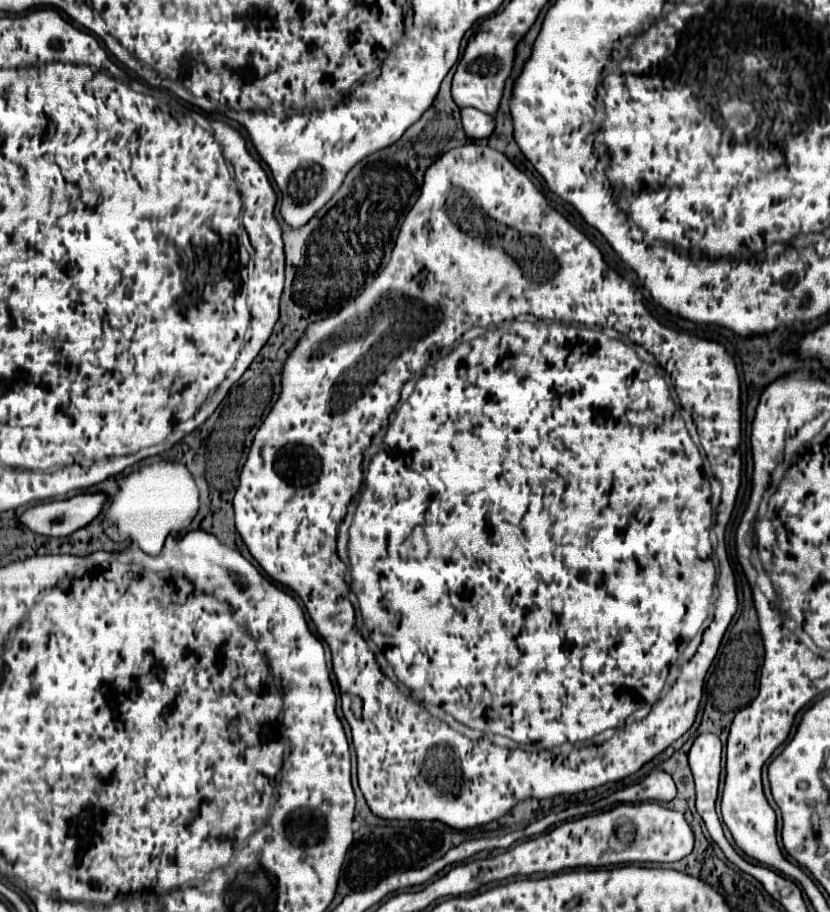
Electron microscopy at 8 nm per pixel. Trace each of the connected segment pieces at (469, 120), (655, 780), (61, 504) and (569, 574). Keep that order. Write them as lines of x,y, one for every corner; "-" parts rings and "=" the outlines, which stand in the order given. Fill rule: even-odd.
462,108
462,126
470,138
488,138
494,132
496,120
474,108
=
652,772
640,784
624,788
612,796
612,802
626,804
626,802
642,802
642,800
660,800
670,802
676,798
676,786
670,774
666,772
=
104,492
76,494
68,500
32,506
20,516
20,520
42,536
70,536
78,528
90,524
102,512
106,500
108,494
=
466,144
466,146
460,146
460,148
452,148
452,150
448,150
448,152
444,152
444,154
442,154
442,156
440,156
440,158
438,158
438,160
436,160
436,162
434,162
434,164
432,164
432,166
430,166
430,168
428,168
428,170
426,170
426,174
424,174
424,186
422,186
422,194
420,194
420,198
418,198
418,202
416,202
416,204
414,204
414,206
412,206
412,210
410,210
410,212
408,212
408,214
406,214
406,220
404,220
404,222
402,222
402,228
400,228
400,234
398,234
398,242
396,242
396,246
394,246
394,250
392,250
392,256
390,256
390,262
388,262
388,264
386,264
386,268
384,268
384,270
382,270
382,272
378,272
378,274
376,274
376,276
374,276
374,278
371,278
371,279
370,279
370,280
368,280
368,286
367,286
367,287
366,287
366,290
364,290
364,292
361,292
361,293
360,293
360,294
359,294
359,295
358,295
358,296
356,296
356,297
354,297
354,298
352,298
352,297
350,297
350,298
349,298
349,299
348,299
348,300
347,300
347,302
345,302
345,304
344,304
344,306
343,306
343,305
342,305
342,306
341,306
341,308
340,308
340,312
338,312
338,314
334,314
334,316
330,316
330,318
324,318
324,320
318,320
318,322
310,322
310,324
308,324
308,328
306,328
306,330
304,330
304,334
302,334
302,336
300,336
300,340
298,340
298,344
296,344
296,346
294,346
294,350
292,350
292,352
290,352
290,354
288,354
288,358
286,358
286,362
284,362
284,366
282,366
282,380
280,380
280,386
282,386
282,390
280,390
280,396
278,396
278,400
276,400
276,404
274,404
274,406
272,406
272,410
270,410
270,414
268,414
268,416
266,416
266,420
264,420
264,422
262,422
262,426
260,426
260,428
258,428
258,432
256,432
256,436
254,436
254,440
252,440
252,446
250,446
250,452
248,452
248,458
246,458
246,464
244,464
244,468
242,468
242,474
240,474
240,484
238,484
238,488
236,488
236,494
234,494
234,500
232,500
232,504
234,504
234,514
236,514
236,530
238,530
238,534
240,534
240,536
242,536
242,540
244,540
244,544
246,544
246,546
248,546
248,550
250,550
250,554
252,554
252,556
254,556
254,560
256,560
256,562
258,562
258,564
260,564
260,566
262,566
262,568
264,568
264,570
266,570
266,574
268,574
268,576
270,576
270,578
274,578
274,580
276,580
276,582
282,582
282,584
284,584
284,586
288,586
288,588
292,588
292,590
294,590
294,592
296,592
296,594
298,594
298,596
300,596
300,598
302,598
302,602
304,602
304,606
306,606
306,610
308,610
308,614
310,614
310,618
312,618
312,620
314,620
314,624
316,624
316,628
318,628
318,632
320,632
320,636
322,636
322,638
324,638
324,640
326,640
326,644
328,644
328,646
330,646
330,652
332,652
332,664
334,664
334,674
336,674
336,682
338,682
338,688
340,688
340,696
342,696
342,712
344,712
344,716
346,716
346,720
348,720
348,724
350,724
350,728
352,728
352,740
354,740
354,748
356,748
356,754
358,754
358,784
360,784
360,790
362,790
362,794
364,794
364,798
366,798
366,804
368,804
368,808
370,808
370,810
372,810
372,814
374,814
374,816
378,816
378,818
384,818
384,820
416,820
416,822
420,822
420,820
438,820
438,822
442,822
442,824
446,824
446,826
450,826
450,828
454,828
454,830
468,830
468,828
476,828
476,826
486,826
486,824
490,824
490,822
494,822
494,820
498,820
498,818
502,818
502,816
506,816
506,814
508,814
508,812
512,812
512,808
514,808
514,806
516,806
516,804
518,804
518,802
522,802
522,800
526,800
526,798
536,798
536,800
544,800
544,798
554,798
554,796
558,796
558,794
578,794
578,792
584,792
584,790
592,790
592,788
598,788
598,786
602,786
602,784
608,784
608,782
616,782
616,780
622,780
622,778
626,778
626,776
630,776
630,774
634,774
634,772
638,772
638,770
640,770
640,768
642,768
642,766
644,766
644,764
646,764
646,762
650,762
650,760
652,760
652,758
654,758
654,756
656,756
656,754
660,754
660,752
662,752
662,750
666,750
666,748
668,748
668,746
670,746
670,744
672,744
672,742
674,742
674,740
678,740
678,738
680,738
680,736
682,736
682,734
686,734
686,732
688,732
688,730
690,730
690,726
692,726
692,724
694,724
694,720
696,720
696,714
698,714
698,706
700,706
700,700
702,700
702,688
704,688
704,676
706,676
706,672
708,672
708,668
710,668
710,664
712,664
712,660
714,660
714,656
716,656
716,652
718,652
718,646
720,646
720,640
722,640
722,636
724,636
724,632
726,632
726,628
728,628
728,624
730,624
730,622
732,622
732,618
734,618
734,614
736,614
736,610
738,610
738,596
736,596
736,580
735,580
735,575
734,575
734,571
733,571
733,569
732,569
732,566
731,566
731,564
730,564
730,562
729,562
729,560
728,560
728,556
727,556
727,551
726,551
726,546
725,546
725,540
724,540
724,535
725,535
725,534
724,534
724,533
725,533
725,530
726,530
726,526
728,526
728,522
730,522
730,516
732,516
732,510
734,510
734,502
736,502
736,496
738,496
738,490
740,490
740,468
742,468
742,458
740,458
740,454
738,454
738,448
740,448
740,444
742,444
742,430
740,430
740,420
742,420
742,412
740,412
740,396
742,396
742,390
740,390
740,376
738,376
738,368
736,368
736,362
734,362
734,358
732,358
732,356
730,356
730,354
728,354
728,352
726,352
726,348
724,348
724,346
722,346
722,344
718,344
718,342
710,342
710,340
704,340
704,338
698,338
698,336
694,336
694,334
689,334
689,333
686,333
686,332
682,332
682,331
677,331
677,330
672,330
672,328
666,328
666,326
664,326
664,325
662,325
662,324
660,324
660,322
658,322
658,320
656,320
656,318
654,318
654,316
652,316
652,314
650,314
650,312
648,312
648,310
646,310
646,306
644,306
644,302
642,302
642,300
638,300
638,296
636,296
636,294
634,294
634,290
632,290
632,288
630,288
630,284
628,284
628,280
626,280
626,278
622,278
622,276
620,276
620,274
618,274
618,272
616,272
616,270
612,270
612,268
610,268
610,266
608,266
608,264
606,264
606,262
604,262
604,258
602,258
602,252
600,252
600,250
598,250
598,248
596,248
596,246
594,246
594,244
592,244
592,242
590,242
590,240
588,240
588,238
586,238
586,236
584,236
584,234
582,234
582,232
580,232
580,230
578,230
578,228
576,228
576,226
572,226
572,224
570,224
570,222
568,222
568,220
566,220
566,218
564,218
564,216
562,216
562,214
560,214
560,212
558,212
558,210
554,210
554,208
550,208
550,204
548,204
548,202
546,202
546,198
544,198
544,194
542,194
542,192
540,192
540,190
538,190
538,188
536,188
536,184
534,184
534,182
532,182
532,180
530,180
530,178
528,178
528,176
526,176
526,174
524,174
524,172
522,172
522,170
518,170
518,168
516,168
516,166
514,166
514,164
512,164
512,162
510,162
510,158
508,158
508,156
504,156
504,154
502,154
502,152
498,152
498,150
494,150
494,148
490,148
490,146
478,146
478,144
-
476,326
478,326
478,328
492,328
492,330
486,330
486,332
484,332
484,334
482,334
482,336
478,336
478,338
474,338
474,340
472,340
472,342
460,342
460,338
462,338
462,334
464,334
464,332
466,332
466,330
470,330
470,328
476,328
-
612,328
614,328
614,330
618,330
618,332
620,332
620,333
619,333
619,335
618,335
618,336
616,336
616,337
610,337
610,336
608,336
608,335
607,335
607,334
606,334
606,333
605,333
605,332
604,332
604,330
605,330
605,329
612,329
-
454,342
460,342
460,344
458,344
458,346
456,346
456,348
454,348
454,350
452,350
452,352
448,352
448,356
442,356
442,358
438,358
438,360
436,360
436,362
434,362
434,364
432,364
432,366
426,366
426,358
428,358
428,356
430,356
430,354
432,354
432,352
436,352
436,350
438,350
438,348
440,348
440,346
452,346
452,344
454,344
-
629,343
630,343
630,344
634,344
634,345
636,345
636,344
640,344
640,345
638,345
638,346
642,346
642,348
644,348
644,350
648,350
648,352
650,352
650,354
654,354
654,356
656,356
656,360
658,360
658,364
660,364
660,366
662,366
662,368
666,368
666,372
670,372
670,376
672,376
672,380
673,380
673,382
672,382
672,384
673,384
673,388
674,388
674,390
675,390
675,392
676,392
676,394
677,394
677,396
678,396
678,401
679,401
679,404
682,404
682,406
686,406
686,408
690,408
690,410
692,410
692,414
694,414
694,422
696,422
696,428
698,428
698,434
700,434
700,442
702,442
702,446
706,446
706,456
708,456
708,458
710,458
710,464
712,464
712,470
714,470
714,476
716,476
716,478
718,478
718,480
720,480
720,482
722,482
722,502
720,502
720,506
718,506
718,522
715,522
715,523
714,523
714,522
712,522
712,518
714,518
714,508
712,508
712,504
710,504
710,498
712,498
712,490
710,490
710,482
708,482
708,480
706,480
706,478
704,478
704,474
702,474
702,454
700,454
700,450
698,450
698,448
696,448
696,444
694,444
694,442
692,442
692,438
690,438
690,434
688,434
688,430
686,430
686,426
684,426
684,418
682,418
682,416
680,416
680,406
678,406
678,404
676,404
676,402
674,402
674,398
672,398
672,392
670,392
670,386
668,386
668,384
666,384
666,380
664,380
664,378
662,378
662,374
658,374
658,370
656,370
656,368
654,368
654,366
652,366
652,364
646,364
646,362
642,362
642,360
640,360
640,358
638,358
638,354
636,354
636,350
632,350
632,348
630,348
630,345
629,345
-
418,368
426,368
426,372
424,372
424,376
420,376
420,378
418,378
418,384
416,384
416,418
394,418
394,422
390,422
390,424
388,424
388,430
386,430
386,434
384,434
384,444
382,444
382,450
380,450
380,454
376,454
376,456
374,456
374,458
372,458
372,460
370,460
370,466
368,466
368,474
366,474
366,478
364,478
364,476
362,476
362,452
364,452
364,448
366,448
366,446
368,446
368,444
370,444
370,440
372,440
372,436
374,436
374,434
376,434
376,430
380,430
380,428
382,428
382,424
384,424
384,422
388,422
388,416
390,416
390,412
392,412
392,410
394,410
394,406
396,406
396,404
398,404
398,400
400,400
400,388
402,388
402,384
404,384
404,382
406,382
406,380
410,380
410,378
412,378
412,376
414,376
414,372
416,372
416,370
418,370
-
362,478
364,478
364,488
362,488
362,492
360,492
360,500
358,500
358,508
356,508
356,514
354,514
354,520
352,520
352,526
350,526
350,540
348,540
348,562
350,562
350,574
352,574
352,584
350,584
350,588
352,588
352,592
354,592
354,594
356,594
356,598
358,598
358,608
360,608
360,614
362,614
362,620
364,620
364,626
366,626
366,628
368,628
368,631
367,631
367,629
366,629
366,628
365,628
365,627
363,627
363,631
362,631
362,633
363,633
363,635
364,635
364,636
369,636
369,633
368,633
368,632
370,632
370,637
365,637
365,638
367,638
367,642
368,642
368,643
369,643
369,645
370,645
370,648
371,648
371,650
370,650
370,648
368,648
368,644
366,644
366,642
364,642
364,638
362,638
362,634
360,634
360,632
358,632
358,630
356,630
356,626
354,626
354,622
352,622
352,618
354,618
354,616
352,616
352,604
350,604
350,602
320,602
320,582
322,582
322,570
324,570
324,572
326,572
326,570
334,570
334,568
336,568
336,562
334,562
334,560
336,560
336,554
334,554
334,552
336,552
336,530
338,530
338,512
336,512
336,510
334,510
334,508
338,508
338,506
340,506
340,500
342,500
342,498
344,498
344,500
350,500
350,498
352,498
352,494
354,494
354,492
356,492
356,488
358,488
358,486
360,486
360,484
362,484
-
710,528
712,528
712,529
711,529
711,535
712,535
712,540
714,540
714,553
715,553
715,556
716,556
716,558
717,558
717,559
718,559
718,561
719,561
719,568
720,568
720,573
719,573
719,575
718,575
718,574
716,574
716,566
714,566
714,562
712,562
712,560
710,560
710,554
712,554
712,542
710,542
-
716,576
718,576
718,579
717,579
717,581
718,581
718,590
720,590
720,598
718,598
718,602
716,602
716,604
714,604
714,618
712,618
712,613
713,613
713,604
712,604
712,605
711,605
711,606
710,606
710,602
712,602
712,603
714,603
714,602
715,602
715,599
716,599
716,597
717,597
717,594
716,594
716,593
715,593
715,592
714,592
714,584
716,584
-
370,638
372,638
372,640
374,640
374,642
376,642
376,644
378,644
378,646
384,646
384,656
386,656
386,660
388,660
388,662
390,662
390,664
392,664
392,670
394,670
394,676
396,676
396,678
395,678
395,677
386,677
386,678
388,678
388,679
392,679
392,680
395,680
395,681
396,681
396,682
397,682
397,684
398,684
398,686
399,686
399,687
400,687
400,689
401,689
401,690
402,690
402,691
404,691
404,692
400,692
400,690
398,690
398,686
396,686
396,684
394,684
394,682
390,682
390,680
384,680
384,676
382,676
382,672
380,672
380,668
378,668
378,662
376,662
376,658
374,658
374,654
372,654
372,651
373,651
373,652
374,652
374,653
377,653
377,649
378,649
378,651
379,651
379,652
381,652
381,650
380,650
380,648
378,648
378,646
377,646
377,645
376,645
376,644
375,644
375,643
374,643
374,642
373,642
373,641
372,641
372,640
371,640
371,639
370,639
-
680,644
682,644
682,646
686,646
686,644
687,644
687,646
686,646
686,648
685,648
685,649
684,649
684,651
683,651
683,654
682,654
682,658
683,658
683,659
684,659
684,660
685,660
685,661
688,661
688,660
690,660
690,659
691,659
691,657
692,657
692,656
693,656
693,655
694,655
694,653
695,653
695,652
696,652
696,654
698,654
698,656
694,656
694,658
692,658
692,660
690,660
690,662
688,662
688,664
684,664
684,666
682,666
682,674
680,674
680,678
678,678
678,680
676,680
676,682
674,682
674,684
672,684
672,686
670,686
670,690
668,690
668,692
666,692
666,696
662,696
662,698
660,698
660,692
662,692
662,688
664,688
664,680
666,680
666,676
668,676
668,668
670,668
670,664
672,664
672,662
676,662
676,658
678,658
678,648
680,648
-
640,702
654,702
654,704
652,704
652,708
654,708
654,710
650,710
650,714
648,714
648,716
646,716
646,718
642,718
642,720
640,720
640,722
636,722
636,724
632,724
632,726
628,726
628,728
624,728
624,724
626,724
626,718
628,718
628,716
630,716
630,714
632,714
632,712
634,712
634,710
636,710
636,706
638,706
638,704
640,704
-
436,708
443,708
443,709
444,709
444,711
445,711
445,710
446,710
446,712
448,712
448,714
447,714
447,713
446,713
446,712
445,712
445,714
446,714
446,715
445,715
445,717
444,717
444,718
443,718
443,719
439,719
439,718
437,718
437,717
434,717
434,716
430,716
430,715
432,715
432,714
431,714
431,713
430,713
430,712
431,712
431,711
432,711
432,710
433,710
433,709
434,709
434,710
436,710
-
449,714
452,714
452,716
454,716
454,720
458,720
458,722
462,722
462,724
464,724
464,726
470,726
470,728
474,728
474,729
472,729
472,730
473,730
473,731
474,731
474,733
475,733
475,735
476,735
476,736
477,736
477,737
478,737
478,738
480,738
480,739
481,739
481,738
484,738
484,740
478,740
478,742
472,742
472,740
468,740
468,738
464,738
464,736
462,736
462,733
460,733
460,732
457,732
457,731
456,731
456,730
452,730
452,728
450,728
450,726
448,726
448,722
449,722
449,720
451,720
451,717
452,717
452,716
450,716
450,715
449,715
-
608,728
614,728
614,730
616,730
616,728
624,728
624,732
620,732
620,734
618,734
618,740
612,740
612,742
604,742
604,744
600,744
600,746
594,746
594,744
590,744
590,742
586,742
586,740
592,740
592,738
594,738
594,736
598,736
598,734
600,734
600,732
604,732
604,730
608,730
-
524,744
534,744
534,750
532,750
532,748
530,748
530,750
524,750
524,748
522,748
522,746
524,746
-
562,744
574,744
574,750
572,750
572,752
570,752
570,754
568,754
568,756
566,756
566,760
564,760
564,762
562,762
562,766
554,766
554,756
552,756
552,754
550,754
550,750
552,750
552,748
556,748
556,746
562,746

